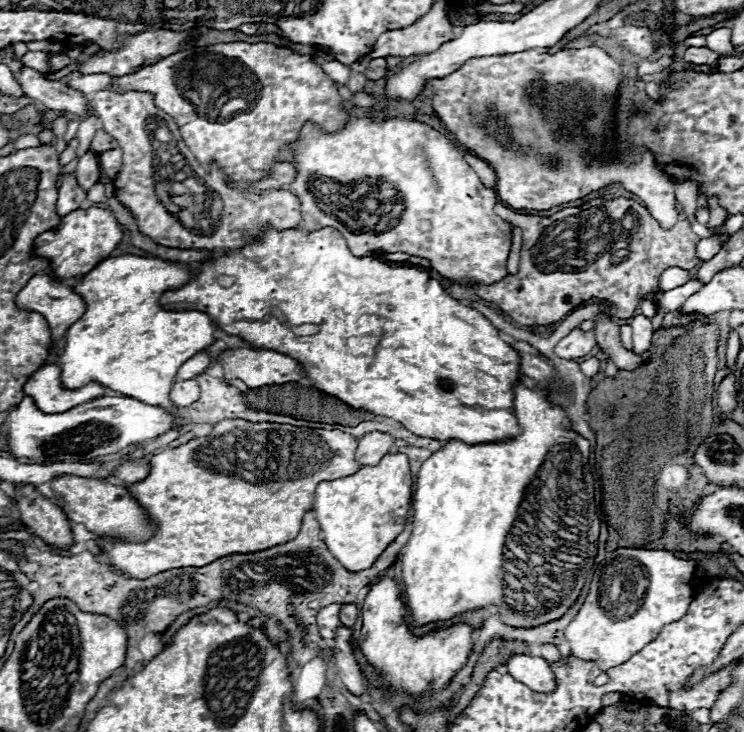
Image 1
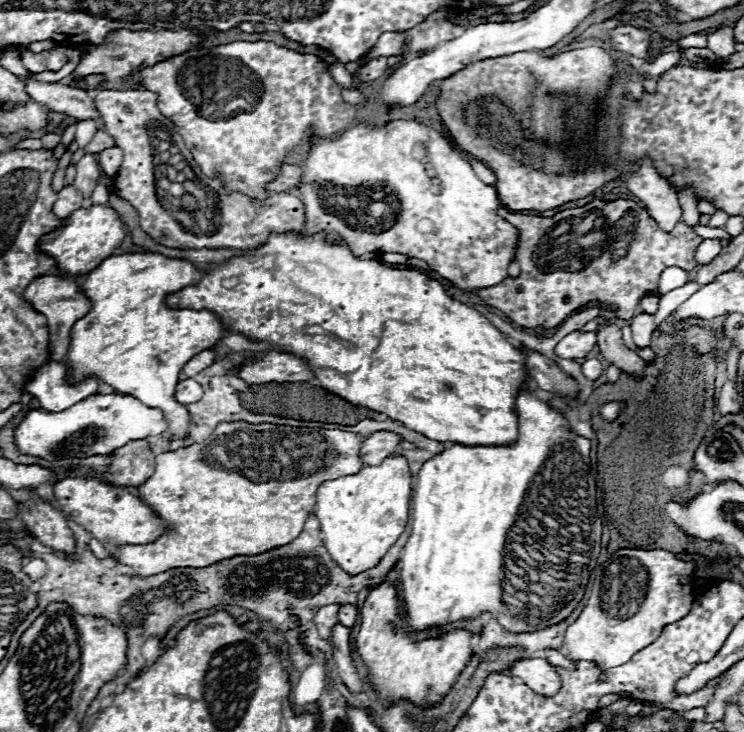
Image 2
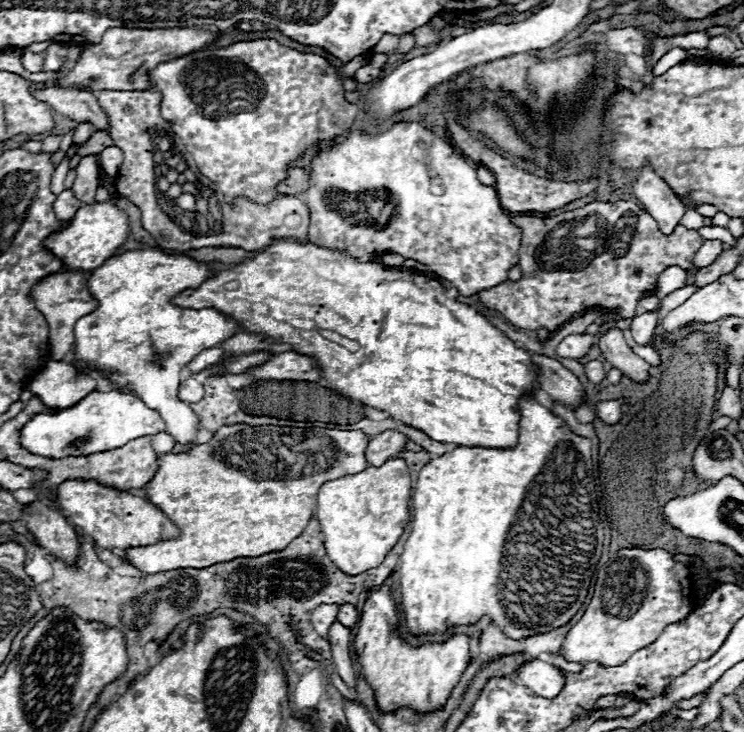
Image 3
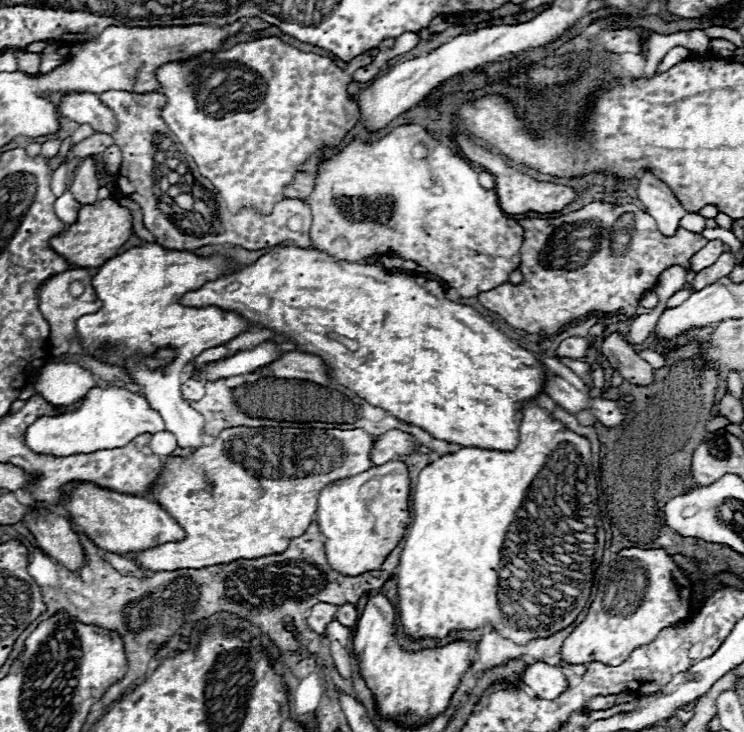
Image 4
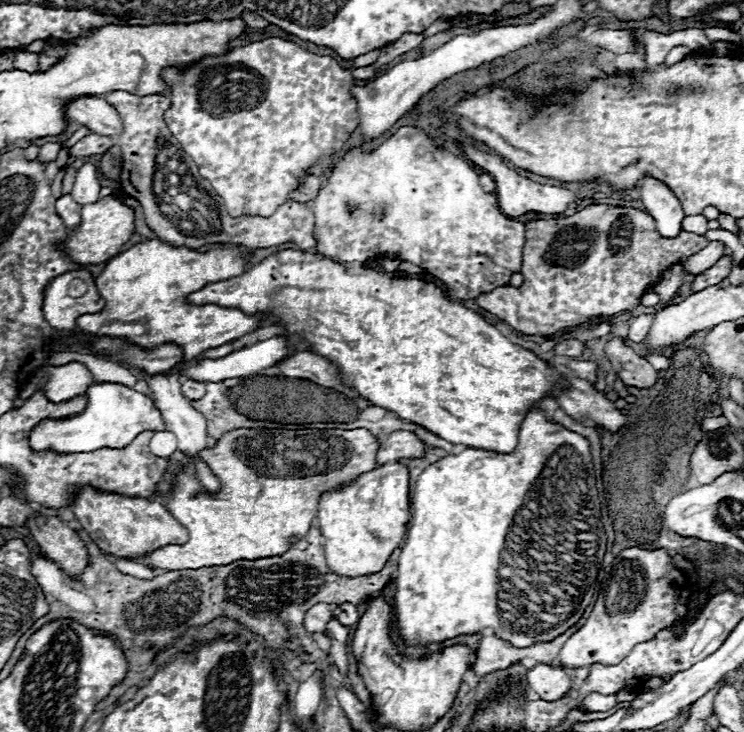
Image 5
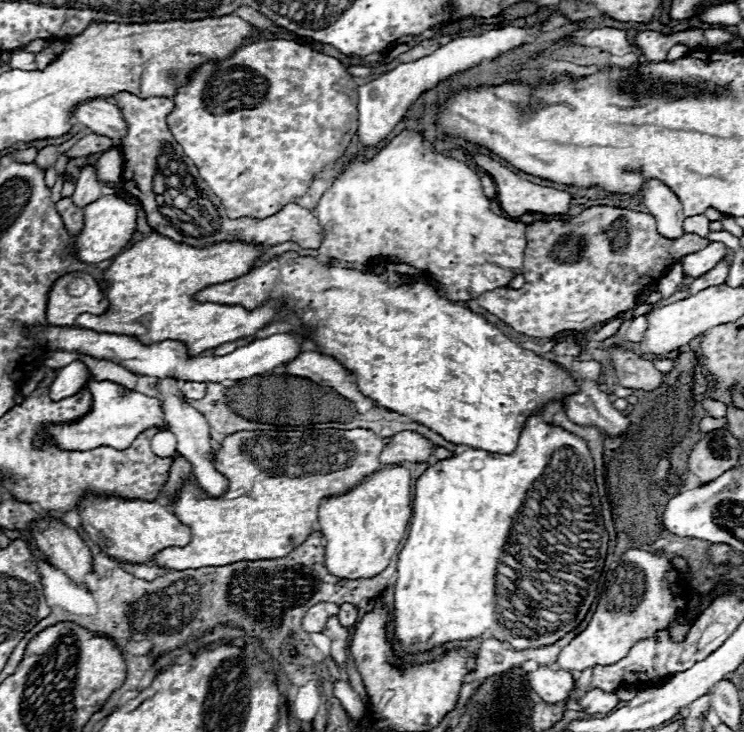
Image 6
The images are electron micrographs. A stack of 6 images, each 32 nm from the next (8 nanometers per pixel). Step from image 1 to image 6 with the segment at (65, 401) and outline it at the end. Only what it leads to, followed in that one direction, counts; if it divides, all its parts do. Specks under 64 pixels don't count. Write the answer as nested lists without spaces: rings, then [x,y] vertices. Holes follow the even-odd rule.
[[[74,360],[68,366],[64,366],[56,380],[50,386],[50,398],[62,400],[82,390],[82,386],[88,382],[88,366],[82,360]]]

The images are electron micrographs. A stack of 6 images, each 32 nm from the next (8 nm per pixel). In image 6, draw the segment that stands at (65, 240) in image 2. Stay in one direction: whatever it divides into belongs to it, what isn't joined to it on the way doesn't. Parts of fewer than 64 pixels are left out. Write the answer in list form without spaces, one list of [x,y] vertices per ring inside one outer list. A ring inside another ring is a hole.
[[[116,194],[100,196],[96,202],[84,208],[84,230],[76,238],[72,238],[72,244],[78,250],[78,260],[86,264],[98,264],[106,258],[114,258],[116,254],[120,254],[120,250],[128,244],[128,240],[136,232],[136,218],[138,206],[128,204]]]

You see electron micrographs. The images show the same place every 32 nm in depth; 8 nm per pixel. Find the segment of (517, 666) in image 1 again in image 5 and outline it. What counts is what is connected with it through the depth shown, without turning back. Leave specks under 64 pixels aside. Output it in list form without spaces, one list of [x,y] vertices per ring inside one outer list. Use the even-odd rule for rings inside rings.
[[[538,664],[534,670],[526,674],[526,680],[528,686],[546,702],[560,700],[572,688],[570,676],[564,670],[552,668],[548,664]]]

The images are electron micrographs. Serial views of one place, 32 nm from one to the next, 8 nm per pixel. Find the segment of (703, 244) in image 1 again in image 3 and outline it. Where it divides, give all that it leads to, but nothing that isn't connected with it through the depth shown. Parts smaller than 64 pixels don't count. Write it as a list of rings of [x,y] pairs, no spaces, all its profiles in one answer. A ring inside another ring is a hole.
[[[706,240],[704,246],[694,254],[694,270],[710,266],[720,256],[722,250],[724,250],[724,244],[720,240]]]

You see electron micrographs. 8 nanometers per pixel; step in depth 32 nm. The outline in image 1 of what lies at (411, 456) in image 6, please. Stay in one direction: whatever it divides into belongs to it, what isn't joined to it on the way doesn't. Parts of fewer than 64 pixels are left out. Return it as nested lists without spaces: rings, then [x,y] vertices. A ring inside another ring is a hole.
[[[370,432],[366,436],[362,436],[358,440],[358,450],[356,450],[356,460],[360,466],[374,466],[382,460],[382,456],[386,456],[392,446],[394,446],[394,438],[390,434],[384,432]]]

